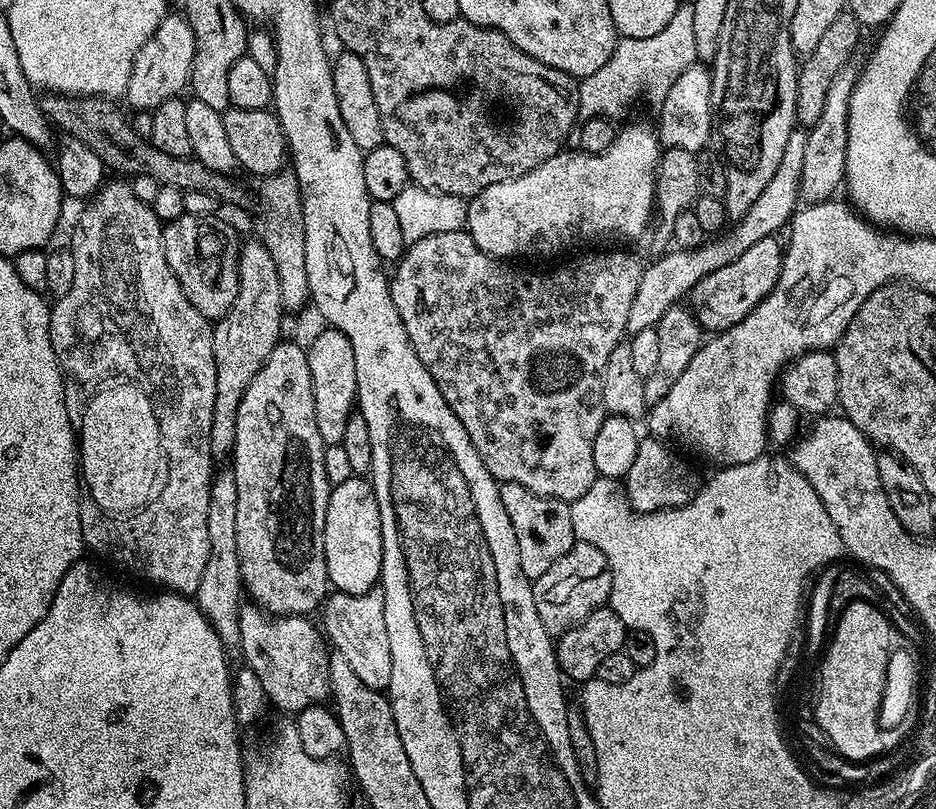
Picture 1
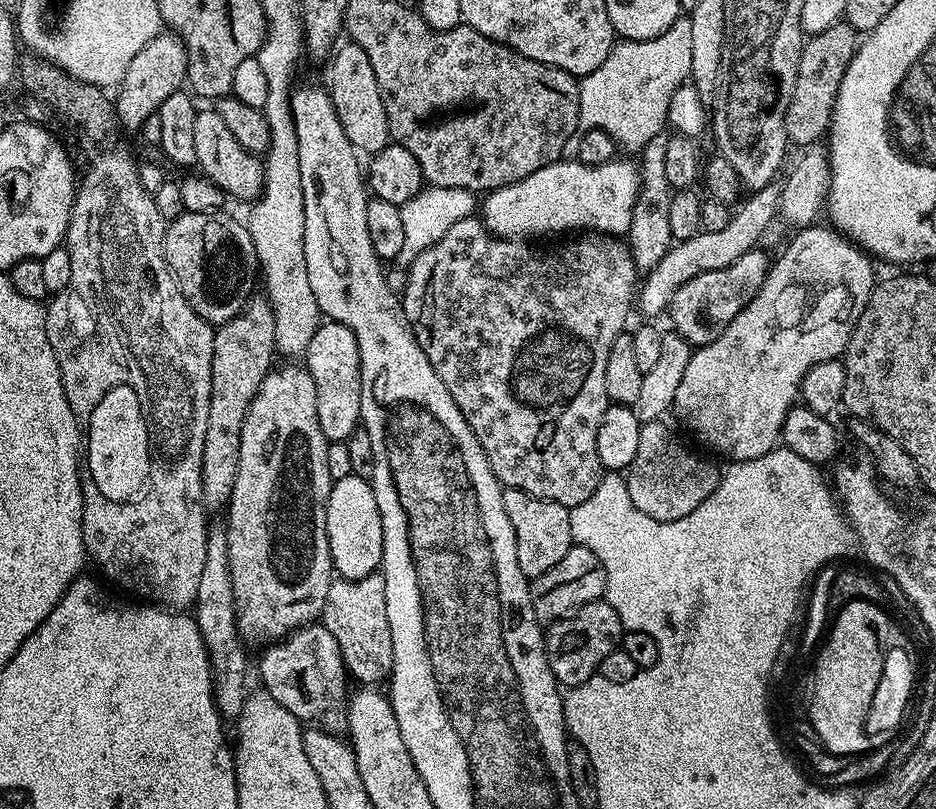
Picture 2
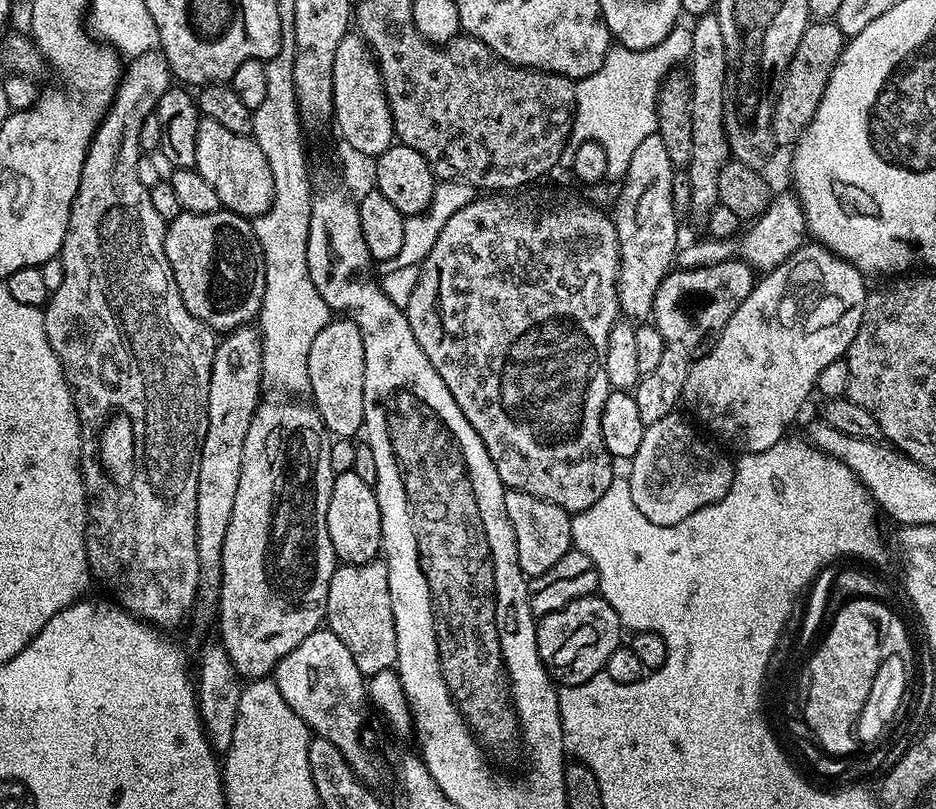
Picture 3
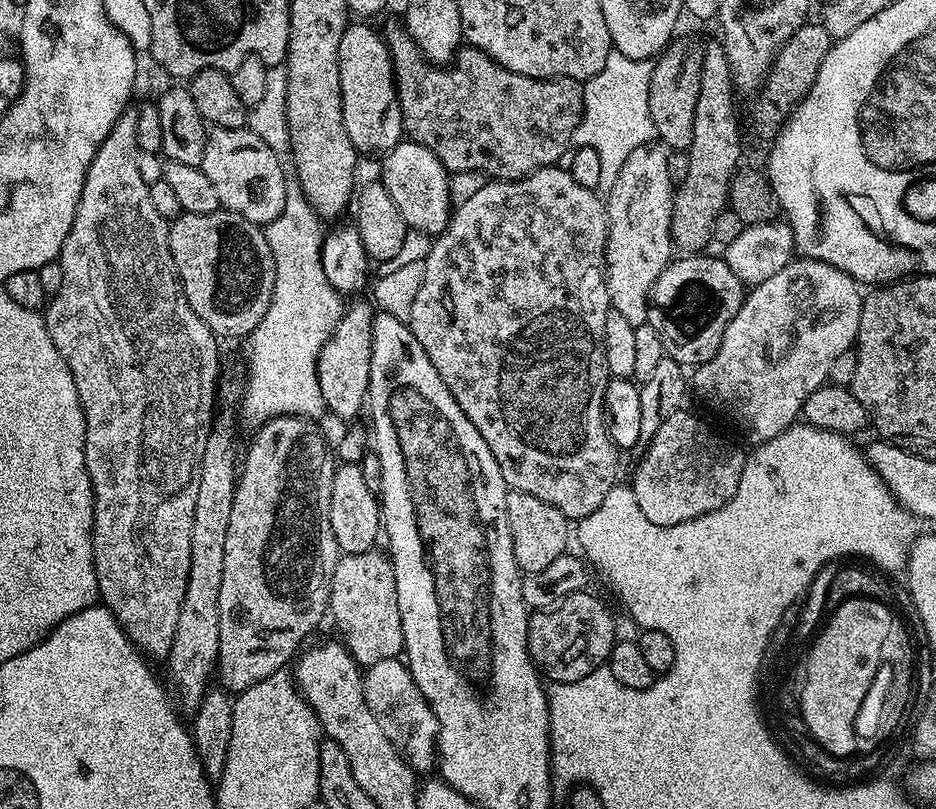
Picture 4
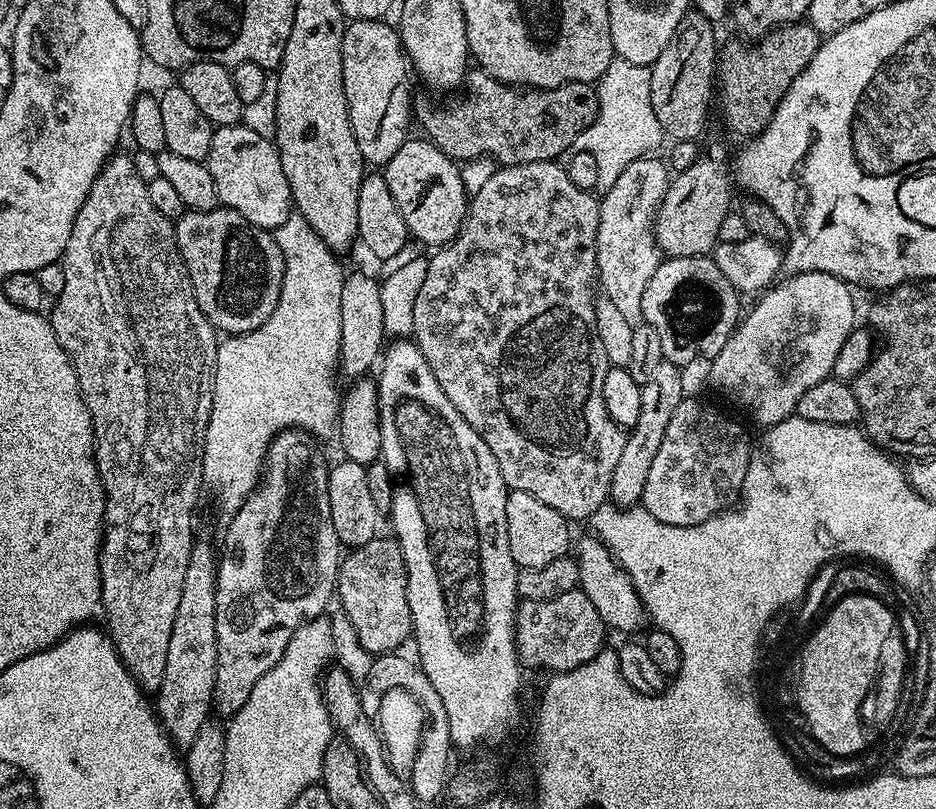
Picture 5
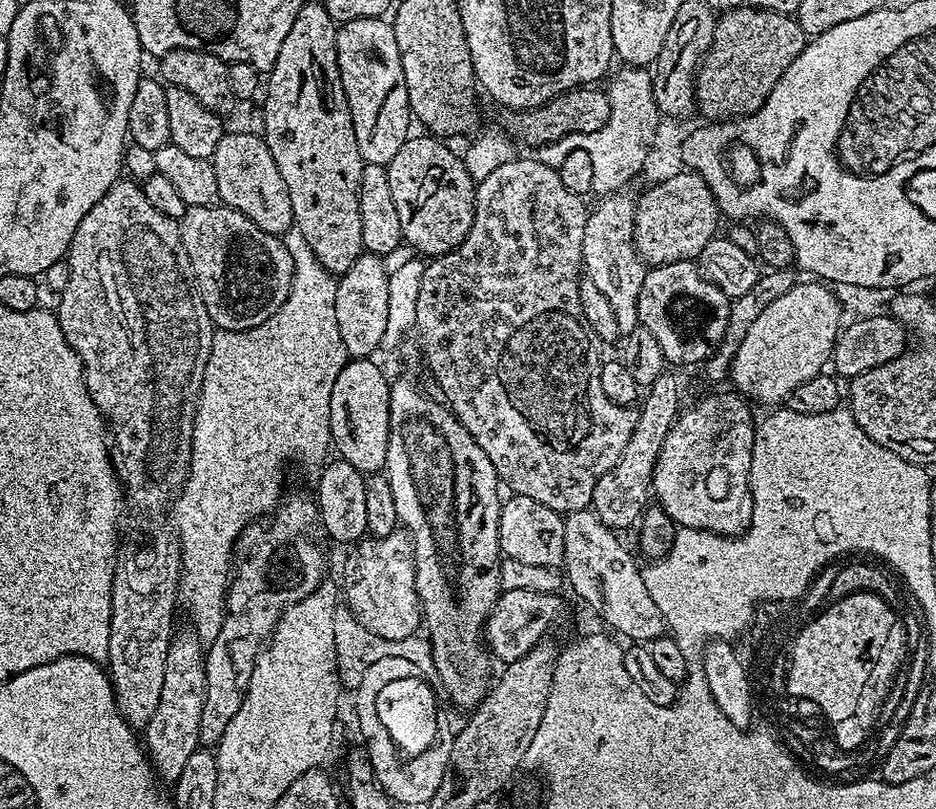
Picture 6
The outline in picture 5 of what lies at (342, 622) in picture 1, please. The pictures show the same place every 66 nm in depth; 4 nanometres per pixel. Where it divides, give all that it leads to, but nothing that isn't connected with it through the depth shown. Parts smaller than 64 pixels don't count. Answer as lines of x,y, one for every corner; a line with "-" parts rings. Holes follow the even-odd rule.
377,538
361,548
351,549
341,559
340,570
336,574
335,595
339,607
350,618
354,630
358,632
360,644
370,653
388,654
404,639
412,636
412,615
408,605
406,586
408,575
404,565
404,555
395,539

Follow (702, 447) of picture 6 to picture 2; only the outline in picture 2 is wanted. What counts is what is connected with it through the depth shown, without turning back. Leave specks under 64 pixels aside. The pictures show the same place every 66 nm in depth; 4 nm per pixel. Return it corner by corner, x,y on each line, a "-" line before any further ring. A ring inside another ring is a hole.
663,419
641,423
638,434
638,454
626,470
630,498
642,514
650,514
655,520
686,518
690,510
698,510
718,486
721,469
708,460
695,456
670,429

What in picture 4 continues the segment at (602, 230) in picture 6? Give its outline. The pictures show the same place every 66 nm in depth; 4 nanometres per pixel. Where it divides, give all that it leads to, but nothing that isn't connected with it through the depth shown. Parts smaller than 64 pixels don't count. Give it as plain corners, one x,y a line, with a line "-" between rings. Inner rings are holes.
659,142
646,143
631,151
617,181
607,189
608,245
604,266
608,277
611,311
622,314
634,327
648,323
648,299
658,274
674,259
672,242
672,197
674,180
668,169
669,149

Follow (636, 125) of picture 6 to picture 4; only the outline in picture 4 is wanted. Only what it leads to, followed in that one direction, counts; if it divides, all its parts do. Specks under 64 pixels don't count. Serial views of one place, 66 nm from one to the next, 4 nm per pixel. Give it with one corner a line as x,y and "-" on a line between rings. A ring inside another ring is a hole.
613,50
606,58
602,70
584,84
585,111
583,122
573,136
573,145
577,148
590,146
598,151
601,159
600,188
612,188
622,165
630,158
630,153
655,137
653,118
650,116
649,88
652,77
653,63
649,60
628,58
621,52
-
640,62
640,72
644,72
644,88
636,88
640,96
632,100
632,64
-
594,112
594,115
591,114
-
640,116
640,120
636,120
-
632,124
640,124
640,128
632,128

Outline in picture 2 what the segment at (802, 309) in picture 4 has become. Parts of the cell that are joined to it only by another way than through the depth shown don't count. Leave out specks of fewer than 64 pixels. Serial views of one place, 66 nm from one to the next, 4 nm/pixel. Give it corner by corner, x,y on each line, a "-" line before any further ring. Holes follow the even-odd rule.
825,226
825,228
816,227
801,228
793,235
796,237
785,246
784,253
777,260
775,257
771,261
768,276
762,282
758,294
754,294
752,301
744,305
743,310
734,318
734,322
730,322
730,326
726,326
726,330
722,330
722,334
718,334
718,338
714,338
714,342
701,344
693,351
690,362
686,366
686,374
682,374
682,382
678,386
678,394
674,394
671,411
673,413
676,412
677,418
702,443
709,444
714,451
721,452
724,456
729,456
727,458
729,461
753,460
777,447
779,440
776,439
779,438
780,431
783,430
784,423
788,420
788,411
791,410
792,403
797,403
800,387
806,378
806,374
818,362
826,362
827,360
843,357
844,347
850,342
850,334
854,330
854,326
858,322
858,318
872,293
874,287
874,279
872,280
873,257
869,256
863,248
859,248
857,244
853,244
847,236
840,235
835,228
831,226

